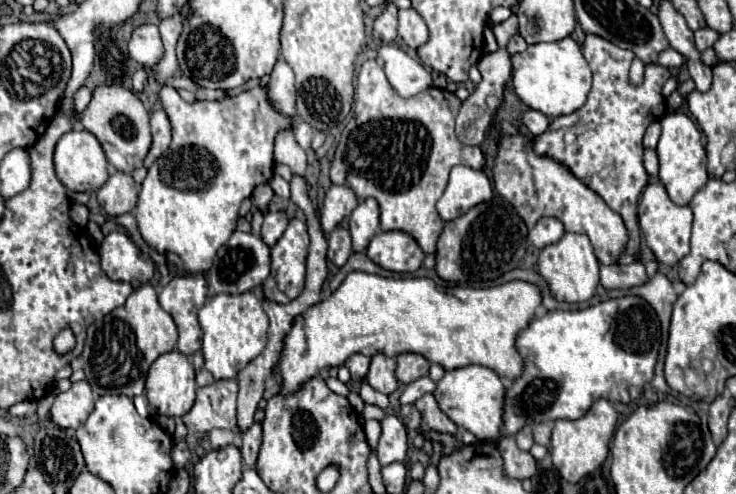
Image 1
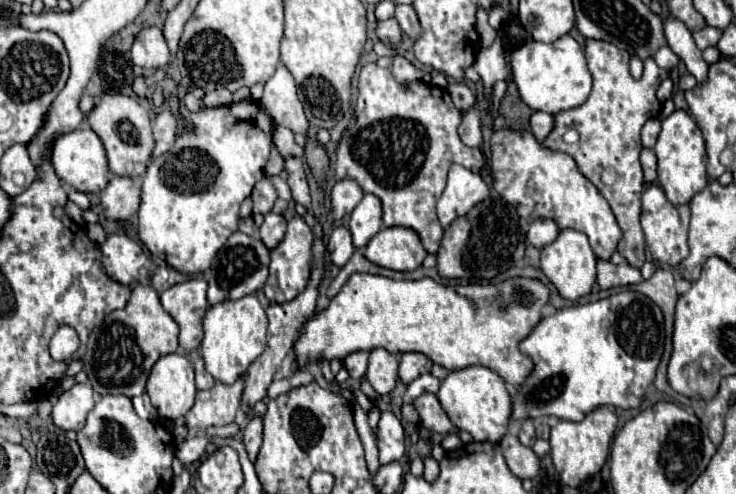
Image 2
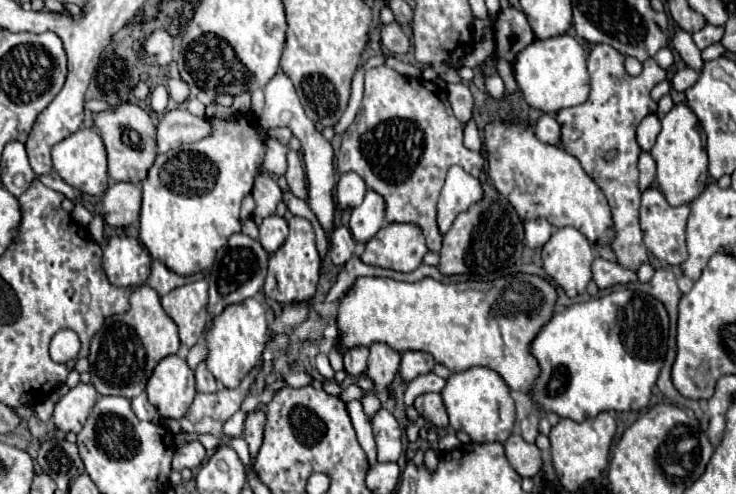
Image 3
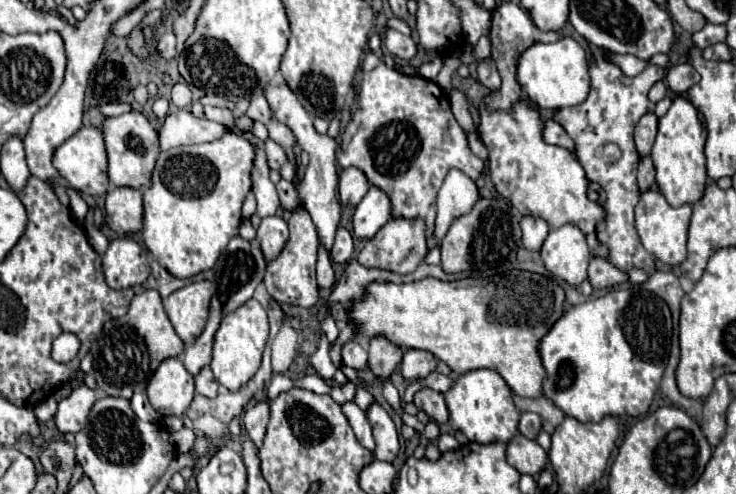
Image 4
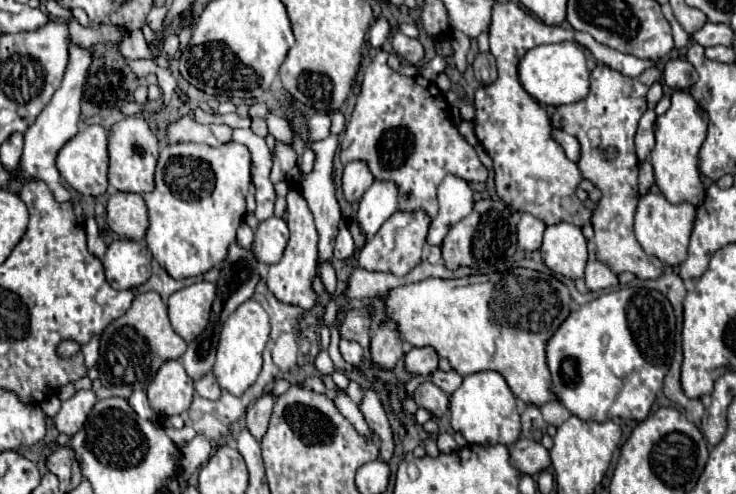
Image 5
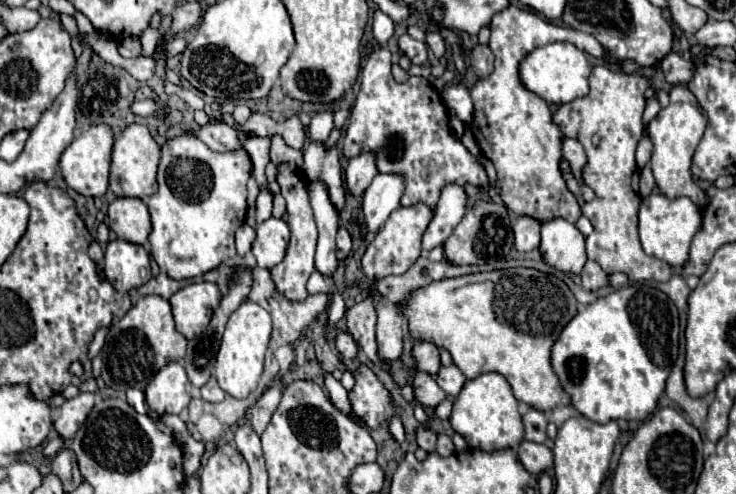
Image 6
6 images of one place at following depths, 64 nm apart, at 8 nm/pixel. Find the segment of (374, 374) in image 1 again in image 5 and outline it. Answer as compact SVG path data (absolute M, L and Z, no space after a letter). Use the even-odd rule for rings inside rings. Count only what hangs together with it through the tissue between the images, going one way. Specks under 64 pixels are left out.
M382 322L372 332L372 344L370 344L370 358L378 368L392 370L396 362L402 358L402 340L396 332L396 326L392 322Z

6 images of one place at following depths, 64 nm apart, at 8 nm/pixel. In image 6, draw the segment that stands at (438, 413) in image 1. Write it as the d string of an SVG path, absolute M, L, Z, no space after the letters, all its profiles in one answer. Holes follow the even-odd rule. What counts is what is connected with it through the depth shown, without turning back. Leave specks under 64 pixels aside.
M416 372L414 376L414 398L418 404L426 408L436 408L448 394L434 382L434 378L426 372Z

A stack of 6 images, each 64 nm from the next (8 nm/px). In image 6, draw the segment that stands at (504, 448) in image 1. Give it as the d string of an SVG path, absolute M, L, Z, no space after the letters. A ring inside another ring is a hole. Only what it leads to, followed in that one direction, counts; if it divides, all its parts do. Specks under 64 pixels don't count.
M522 440L516 454L520 464L524 464L524 468L532 474L542 474L552 468L552 452L544 444Z

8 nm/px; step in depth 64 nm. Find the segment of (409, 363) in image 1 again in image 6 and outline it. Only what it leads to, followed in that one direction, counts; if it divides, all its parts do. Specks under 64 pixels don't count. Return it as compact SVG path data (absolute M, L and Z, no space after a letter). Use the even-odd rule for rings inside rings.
M416 342L412 348L412 358L414 358L416 370L428 372L430 376L436 376L438 368L440 368L440 356L438 356L438 348L434 344Z

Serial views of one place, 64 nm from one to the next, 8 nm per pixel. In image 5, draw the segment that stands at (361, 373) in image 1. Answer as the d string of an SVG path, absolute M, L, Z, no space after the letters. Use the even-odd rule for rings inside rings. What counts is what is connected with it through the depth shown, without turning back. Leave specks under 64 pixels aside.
M340 340L340 354L348 364L360 366L362 358L364 358L364 348L360 348L360 344L356 344L352 340Z

